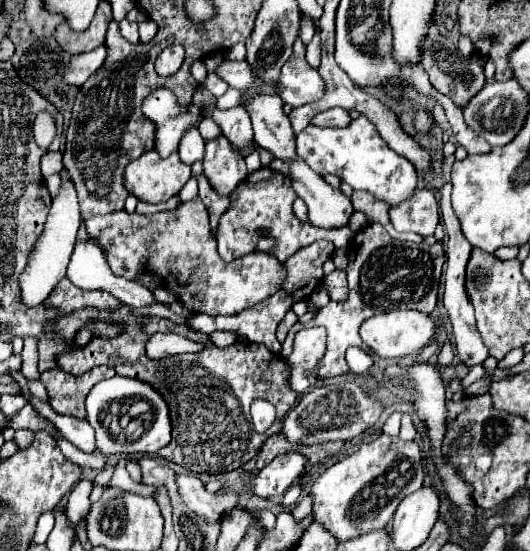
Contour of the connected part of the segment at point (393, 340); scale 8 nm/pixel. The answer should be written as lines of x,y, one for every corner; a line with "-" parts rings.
393,310
387,314
377,314
365,320
365,324
361,324
361,330
359,330
363,342
369,348
373,348
373,352
381,358
401,358
405,354
413,354
429,344
429,340
433,338
433,332
435,332
433,318
415,310

